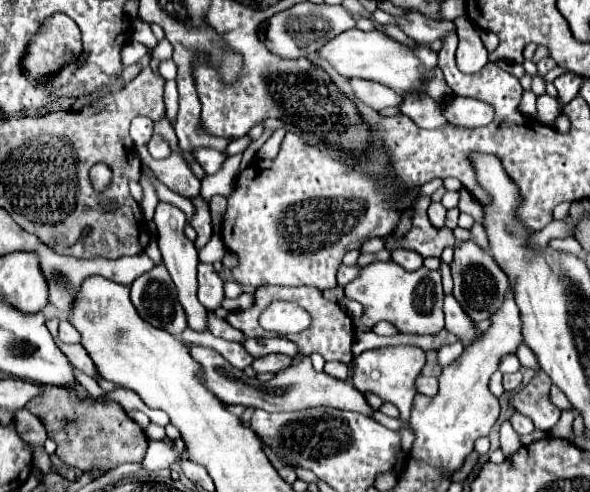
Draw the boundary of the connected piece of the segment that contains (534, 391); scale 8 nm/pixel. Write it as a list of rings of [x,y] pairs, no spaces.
[[[539,371],[531,383],[511,399],[515,411],[527,415],[541,431],[549,431],[561,415],[561,411],[549,401],[549,387],[551,379],[545,375],[545,371]]]

